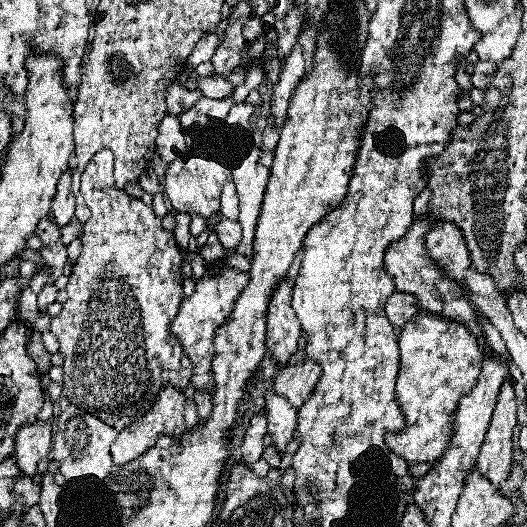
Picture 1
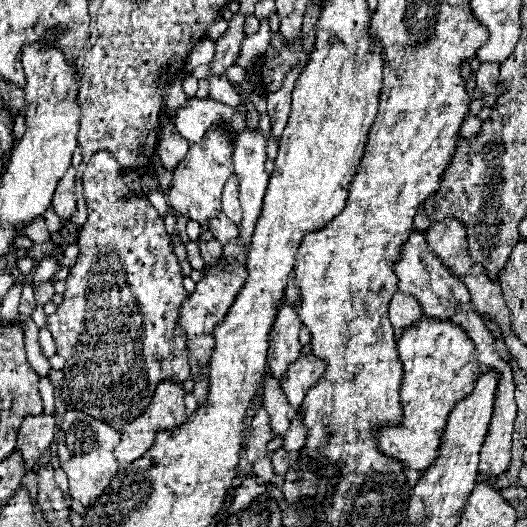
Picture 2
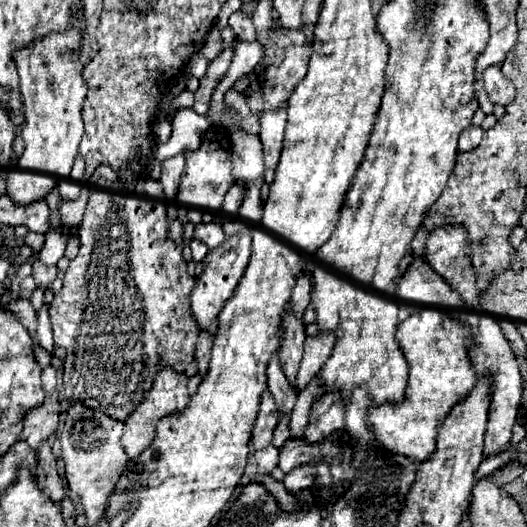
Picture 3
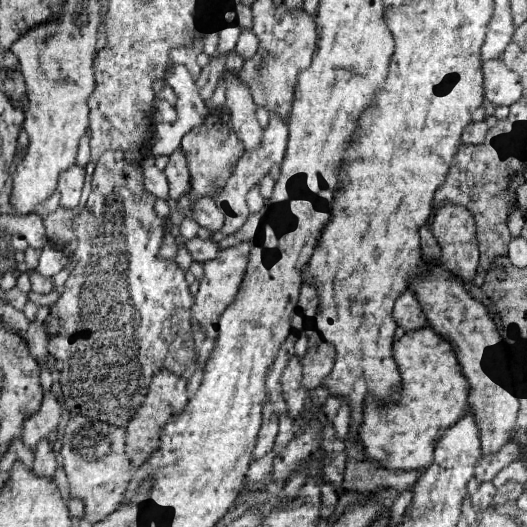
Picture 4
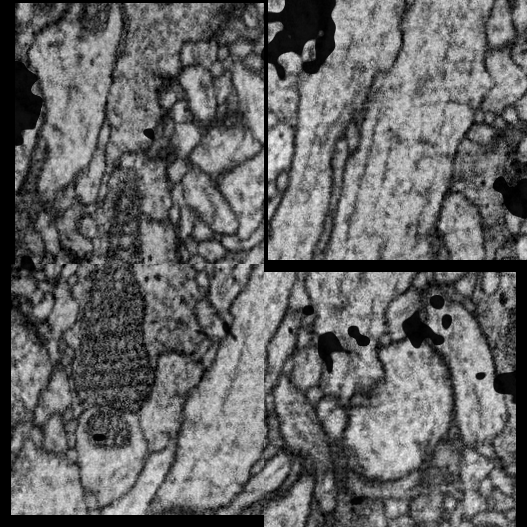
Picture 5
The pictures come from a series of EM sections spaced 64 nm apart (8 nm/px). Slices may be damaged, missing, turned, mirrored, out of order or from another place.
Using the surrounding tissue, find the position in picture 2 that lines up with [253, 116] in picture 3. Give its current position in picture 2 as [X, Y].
[256, 104]

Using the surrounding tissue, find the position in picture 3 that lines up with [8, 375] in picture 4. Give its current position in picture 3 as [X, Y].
[10, 366]

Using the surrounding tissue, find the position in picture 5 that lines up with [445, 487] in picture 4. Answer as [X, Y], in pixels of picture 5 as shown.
[433, 495]

